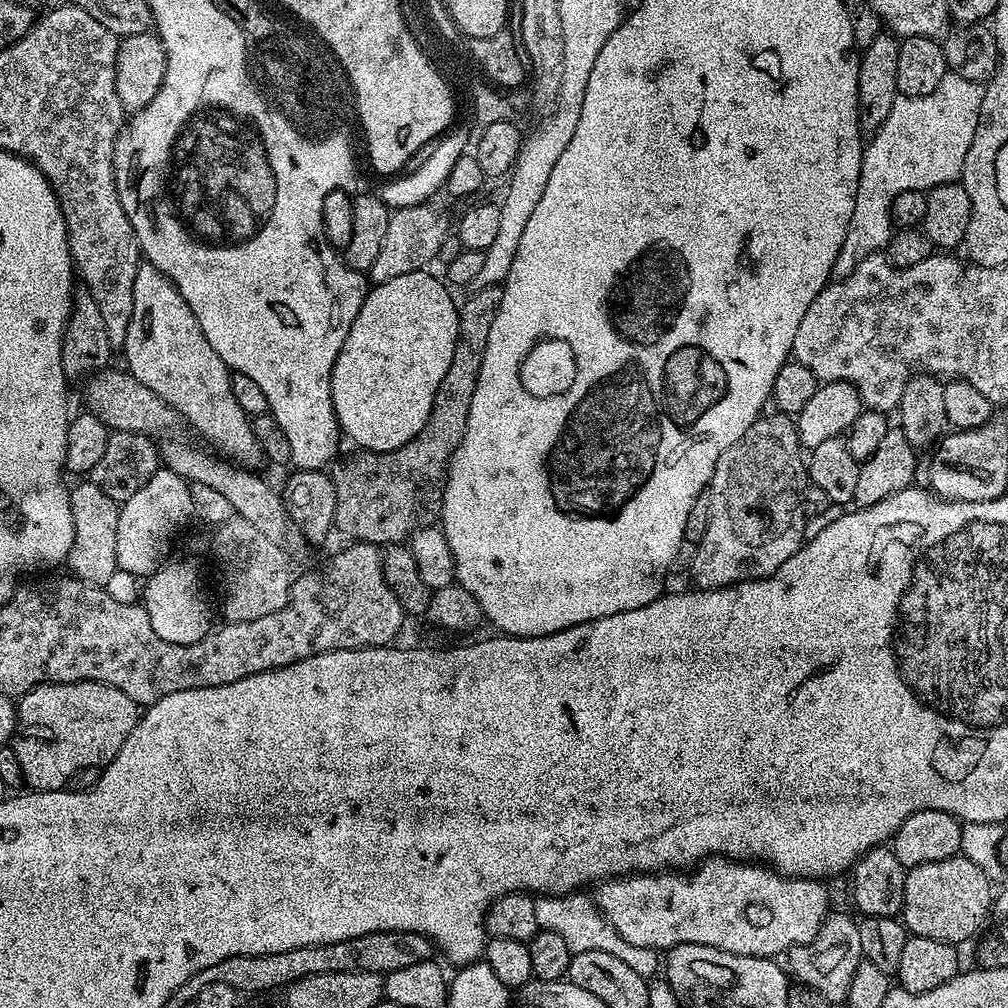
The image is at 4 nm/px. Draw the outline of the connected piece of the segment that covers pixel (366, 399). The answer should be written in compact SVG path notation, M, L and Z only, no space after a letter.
M421 270L408 274L399 275L398 278L382 282L369 287L368 297L362 302L362 308L354 318L350 330L346 334L346 342L342 342L342 350L338 354L332 366L332 377L330 378L330 394L336 421L340 424L340 431L345 437L353 440L355 447L370 452L389 452L398 450L406 442L410 442L424 429L426 422L432 413L434 398L438 394L438 386L442 378L446 378L446 370L450 370L450 362L454 359L454 350L460 340L460 309L457 301L452 301L449 285L439 275L431 276L428 270Z

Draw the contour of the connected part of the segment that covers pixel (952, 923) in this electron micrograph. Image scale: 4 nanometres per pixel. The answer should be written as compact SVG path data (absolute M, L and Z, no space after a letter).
M951 856L942 862L926 862L906 871L902 923L909 933L961 946L988 920L994 908L993 877L986 875L970 858Z

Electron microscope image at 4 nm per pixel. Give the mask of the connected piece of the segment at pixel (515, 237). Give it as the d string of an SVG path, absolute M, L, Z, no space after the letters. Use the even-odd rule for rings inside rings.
M572 86L572 96L564 96L564 112L553 108L554 124L541 123L524 136L524 144L520 147L520 153L516 159L516 165L511 170L510 179L507 181L508 189L504 197L498 200L502 219L495 236L493 244L485 250L482 258L478 278L470 285L472 292L482 290L486 286L503 285L508 276L510 262L514 260L514 254L518 250L518 241L522 238L522 230L526 230L526 222L530 219L530 213L534 206L538 206L538 198L542 198L542 190L546 190L546 182L550 179L550 173L554 171L554 165L558 163L559 156L566 151L570 137L574 129L578 127L578 114L582 114L582 97L580 90L582 86ZM512 180L512 181L511 181Z

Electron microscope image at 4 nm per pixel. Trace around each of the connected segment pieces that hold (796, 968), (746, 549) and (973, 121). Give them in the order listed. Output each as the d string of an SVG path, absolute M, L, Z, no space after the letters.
M833 911L824 919L824 925L818 930L816 937L809 944L795 944L788 949L786 959L791 975L807 988L820 992L829 1005L843 1005L848 999L850 982L854 970L862 959L860 939L858 938L859 923L842 913Z
M775 414L776 416L761 415L760 419L750 426L750 430L746 430L746 434L742 434L742 438L738 442L734 442L734 446L730 446L730 450L726 450L722 454L722 458L718 458L718 466L712 475L712 482L707 487L710 494L710 522L706 525L706 534L702 534L699 544L695 545L692 559L690 561L690 569L692 568L692 580L697 589L701 588L728 588L731 584L741 584L747 580L761 580L767 576L772 576L778 570L778 566L782 566L782 562L786 562L786 558L790 558L799 550L801 544L806 539L804 533L804 520L806 521L806 513L804 511L804 489L809 483L808 473L806 471L806 460L802 453L802 445L796 434L796 425L787 415Z
M949 72L942 82L938 82L936 89L925 96L897 95L886 122L878 131L871 133L864 149L858 174L858 194L854 198L854 214L850 214L846 242L842 242L842 250L838 250L836 259L834 272L837 277L850 275L858 262L887 249L894 231L892 203L898 194L905 190L927 193L937 184L954 184L963 177L966 150L970 150L970 142L974 142L983 97L983 87L977 81L962 78L957 72Z

